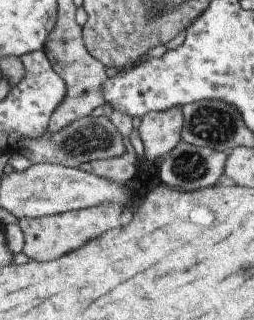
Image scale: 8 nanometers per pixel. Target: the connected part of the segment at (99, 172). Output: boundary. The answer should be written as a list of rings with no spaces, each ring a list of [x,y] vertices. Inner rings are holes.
[[[126,155],[83,163],[77,169],[94,174],[94,176],[108,178],[108,182],[122,185],[128,184],[135,173],[133,160]]]

